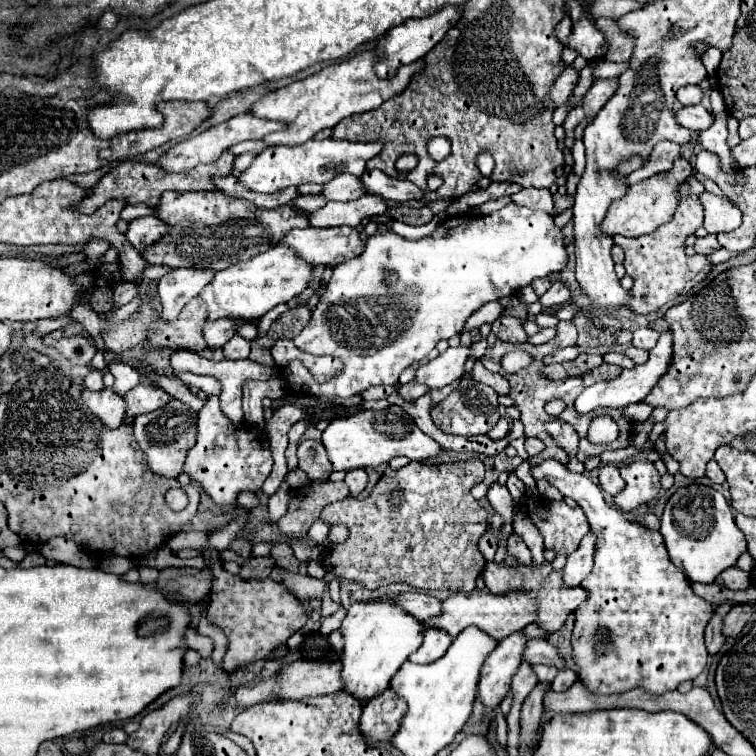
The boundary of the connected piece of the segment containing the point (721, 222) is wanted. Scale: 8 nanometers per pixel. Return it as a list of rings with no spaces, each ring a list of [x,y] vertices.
[[[702,193],[700,203],[704,207],[704,229],[708,233],[722,233],[722,231],[734,231],[742,223],[742,211],[728,201],[726,197]]]

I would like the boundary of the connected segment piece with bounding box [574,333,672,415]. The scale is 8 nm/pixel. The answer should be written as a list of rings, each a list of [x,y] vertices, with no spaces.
[[[660,333],[660,339],[658,339],[656,347],[650,351],[650,359],[644,365],[638,365],[636,369],[630,369],[630,371],[624,369],[612,381],[600,381],[600,383],[594,383],[594,385],[586,387],[574,403],[576,411],[580,415],[586,415],[586,413],[596,411],[596,409],[622,409],[630,403],[640,403],[650,393],[650,389],[656,385],[656,381],[666,373],[670,357],[672,357],[672,335],[670,333]]]

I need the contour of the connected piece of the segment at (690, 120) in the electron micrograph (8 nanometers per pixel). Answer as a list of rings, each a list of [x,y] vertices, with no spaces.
[[[690,105],[690,107],[682,107],[678,113],[676,113],[676,121],[686,127],[686,129],[692,129],[692,131],[704,131],[708,129],[712,123],[714,123],[714,117],[712,113],[704,107],[704,105]]]

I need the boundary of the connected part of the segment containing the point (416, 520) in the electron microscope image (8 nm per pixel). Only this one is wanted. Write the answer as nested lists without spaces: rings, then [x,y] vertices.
[[[476,459],[426,465],[412,461],[406,467],[394,471],[386,469],[376,487],[370,491],[368,499],[344,499],[326,505],[320,519],[330,527],[344,523],[348,527],[348,539],[344,543],[330,545],[322,557],[322,567],[326,573],[364,585],[366,589],[386,587],[390,583],[408,583],[418,589],[448,589],[452,593],[464,591],[472,593],[476,579],[486,567],[486,559],[478,549],[478,541],[488,527],[488,513],[470,495],[470,487],[482,483],[484,463]]]

